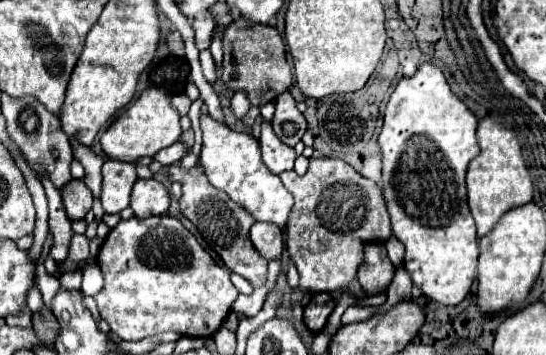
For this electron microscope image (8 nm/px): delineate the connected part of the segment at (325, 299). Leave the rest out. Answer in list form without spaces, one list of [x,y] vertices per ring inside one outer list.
[[[315,293],[311,297],[311,303],[305,307],[305,323],[311,331],[321,331],[327,325],[327,319],[333,311],[335,303],[331,293]]]

